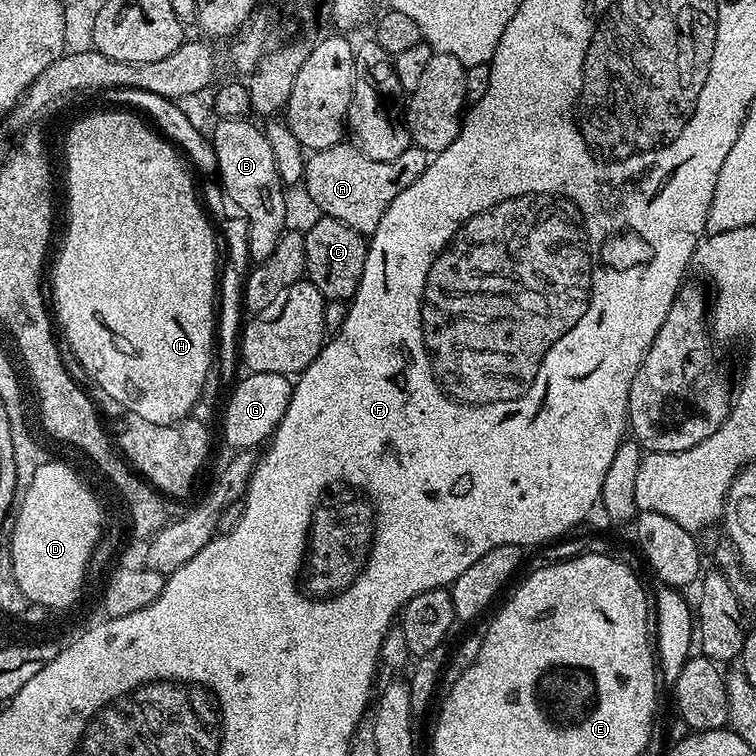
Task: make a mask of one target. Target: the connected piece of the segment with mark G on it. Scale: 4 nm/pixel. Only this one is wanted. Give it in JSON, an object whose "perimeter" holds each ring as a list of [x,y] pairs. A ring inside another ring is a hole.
{"perimeter":[[[248,372],[245,377],[245,380],[243,378],[236,380],[231,389],[232,397],[229,398],[228,405],[224,408],[224,440],[232,447],[232,450],[259,449],[282,422],[282,414],[286,414],[286,406],[290,406],[293,381],[289,377],[261,372]]]}

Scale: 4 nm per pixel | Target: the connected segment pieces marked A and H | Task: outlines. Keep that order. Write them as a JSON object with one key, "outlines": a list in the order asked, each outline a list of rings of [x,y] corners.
{"outlines":[[[[341,142],[326,150],[311,153],[304,161],[304,179],[302,185],[314,198],[321,213],[330,218],[338,218],[350,230],[361,234],[371,234],[382,222],[382,214],[428,168],[429,153],[418,147],[407,148],[398,158],[390,162],[378,162],[366,158],[351,142]]],[[[112,111],[116,112],[96,112],[93,116],[82,117],[77,124],[69,126],[68,133],[64,136],[64,176],[68,179],[68,229],[64,232],[64,245],[61,246],[60,253],[56,256],[56,265],[52,268],[50,296],[51,299],[52,296],[56,299],[54,316],[58,324],[60,319],[60,324],[64,327],[64,336],[68,339],[77,362],[84,367],[85,374],[109,396],[107,399],[111,403],[125,405],[127,411],[137,420],[145,420],[151,424],[177,424],[193,415],[192,407],[199,402],[200,395],[204,392],[208,371],[212,372],[214,368],[218,232],[215,227],[212,229],[212,224],[208,221],[209,213],[198,195],[197,185],[196,188],[192,185],[193,173],[182,159],[181,153],[165,140],[155,127],[145,123],[135,111]]]]}

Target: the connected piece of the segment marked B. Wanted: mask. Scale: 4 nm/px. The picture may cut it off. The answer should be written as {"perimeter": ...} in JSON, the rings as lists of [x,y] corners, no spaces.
{"perimeter":[[[248,118],[219,119],[210,139],[217,155],[220,187],[225,197],[240,207],[239,215],[247,220],[249,258],[252,262],[259,262],[274,254],[274,246],[278,246],[278,238],[286,230],[286,186],[278,178],[274,153],[270,150],[270,142],[266,142],[263,127],[250,121]]]}

